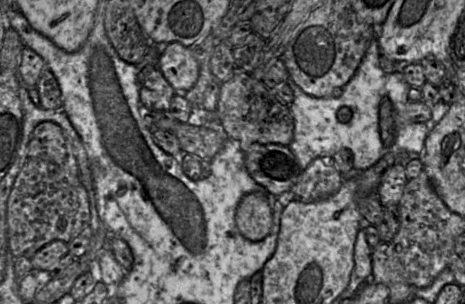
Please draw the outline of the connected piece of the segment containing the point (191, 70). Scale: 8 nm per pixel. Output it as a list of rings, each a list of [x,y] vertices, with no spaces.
[[[177,42],[167,44],[159,57],[159,69],[176,93],[186,93],[199,76],[199,65],[192,50]]]

